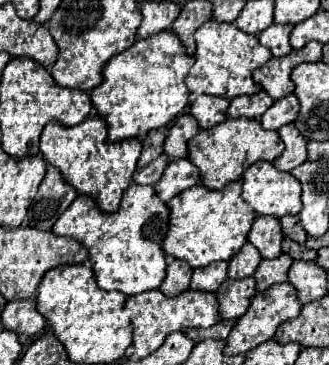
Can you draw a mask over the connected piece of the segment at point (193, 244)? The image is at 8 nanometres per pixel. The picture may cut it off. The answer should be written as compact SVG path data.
M240 180L230 182L220 190L208 190L198 184L168 200L170 220L168 232L162 240L164 254L178 260L186 260L192 268L202 268L216 260L230 260L246 244L248 232L256 218L250 204L242 200L240 192Z

